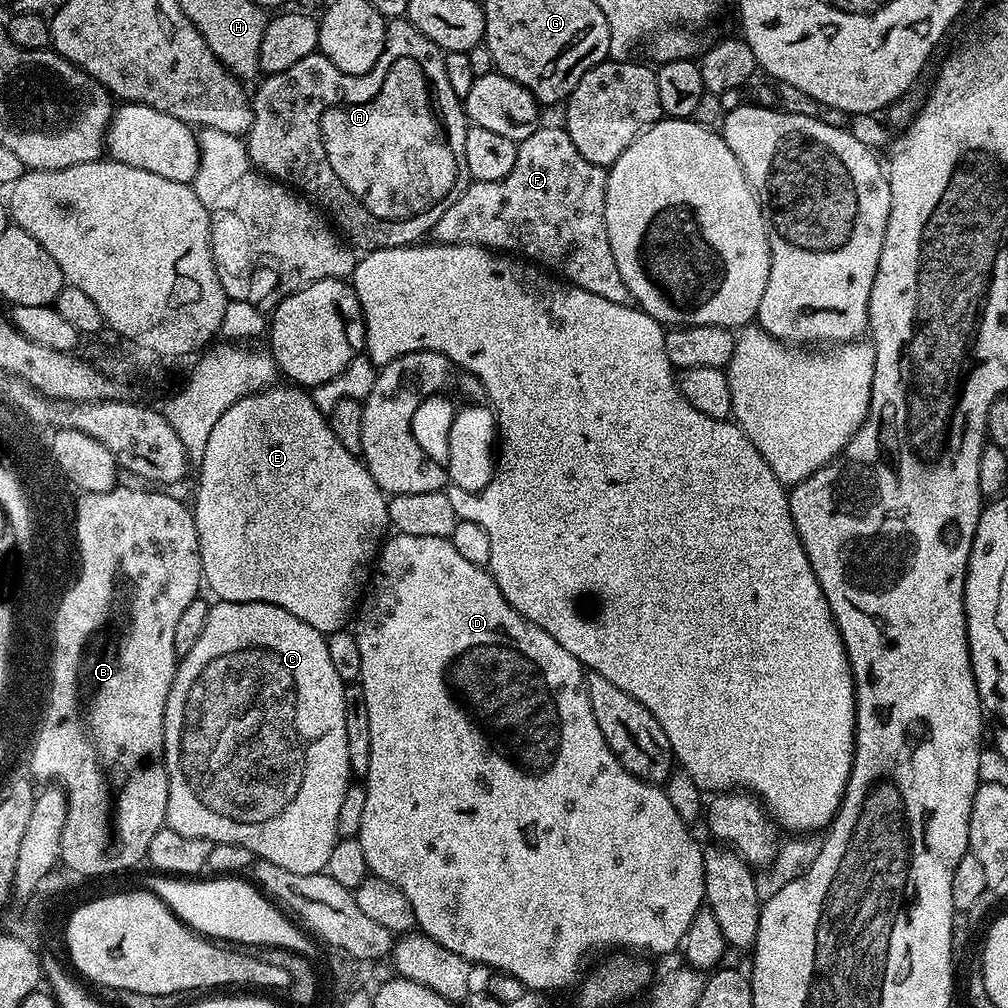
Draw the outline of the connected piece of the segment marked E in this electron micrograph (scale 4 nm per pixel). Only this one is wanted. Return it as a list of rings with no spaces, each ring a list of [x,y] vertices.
[[[278,382],[271,388],[252,392],[249,396],[243,396],[241,400],[234,402],[226,410],[226,414],[222,414],[222,418],[214,422],[214,430],[210,430],[210,439],[206,441],[206,450],[202,454],[198,472],[200,472],[200,485],[194,488],[194,500],[196,496],[194,515],[200,543],[200,570],[207,591],[209,588],[216,595],[217,601],[266,602],[282,610],[290,610],[294,618],[302,618],[306,626],[314,626],[314,630],[325,634],[341,631],[347,625],[344,623],[347,620],[349,623],[353,619],[365,595],[374,561],[389,531],[389,497],[380,489],[378,482],[374,482],[363,459],[357,453],[346,450],[346,446],[342,446],[338,438],[334,438],[334,430],[330,430],[327,415],[316,408],[311,395],[303,387]]]

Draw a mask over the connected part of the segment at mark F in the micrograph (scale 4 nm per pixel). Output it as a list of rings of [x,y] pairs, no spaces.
[[[537,126],[530,138],[517,143],[514,167],[506,178],[496,182],[478,180],[469,183],[458,202],[454,202],[454,206],[438,218],[430,233],[431,239],[437,244],[477,244],[501,254],[519,254],[551,270],[567,283],[590,290],[590,294],[598,294],[598,298],[607,298],[619,304],[629,303],[632,295],[618,272],[614,250],[610,250],[610,234],[606,234],[607,171],[599,164],[588,162],[578,152],[578,146],[570,140],[567,128],[544,127]]]

